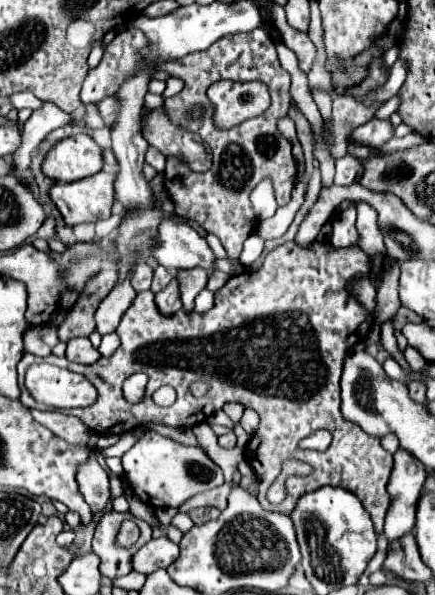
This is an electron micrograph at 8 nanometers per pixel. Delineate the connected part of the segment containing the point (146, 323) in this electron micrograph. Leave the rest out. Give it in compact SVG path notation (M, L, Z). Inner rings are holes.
M287 241L273 249L257 271L231 277L215 293L215 307L207 313L177 311L165 317L157 311L151 291L139 293L117 327L121 345L111 357L101 357L93 365L79 365L49 355L49 363L83 373L99 393L93 405L65 409L63 413L83 419L99 435L121 435L147 423L195 427L203 417L211 417L221 409L223 403L239 401L261 417L245 457L259 477L257 499L263 509L291 515L303 493L325 485L343 487L355 493L365 511L371 513L379 535L391 505L387 481L393 457L381 447L379 437L363 433L359 425L343 417L339 397L341 361L349 347L367 337L365 333L371 331L373 323L373 313L347 287L367 275L369 257L357 245L337 249L329 243L313 241L301 247L295 241ZM131 373L145 373L149 377L147 395L139 405L129 405L121 393L121 385ZM197 379L211 383L209 393L199 399L189 393L189 383ZM165 383L177 391L177 401L171 407L159 407L151 399L157 387ZM321 427L333 435L327 451L299 449L297 443ZM287 459L309 463L313 471L305 477L287 477L285 501L271 505L265 491Z

